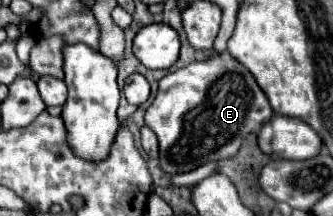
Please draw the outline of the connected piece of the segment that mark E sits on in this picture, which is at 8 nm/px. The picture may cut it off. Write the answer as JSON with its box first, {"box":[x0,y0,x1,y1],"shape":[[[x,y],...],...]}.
{"box":[145,50,273,174],"shape":[[[223,50],[223,52],[213,52],[213,56],[207,60],[191,62],[189,66],[167,74],[159,82],[159,92],[145,114],[145,124],[159,138],[159,166],[169,174],[183,174],[207,162],[219,162],[223,158],[237,156],[247,134],[257,130],[271,116],[273,116],[273,110],[269,106],[265,92],[257,84],[255,76],[227,50]]]}

